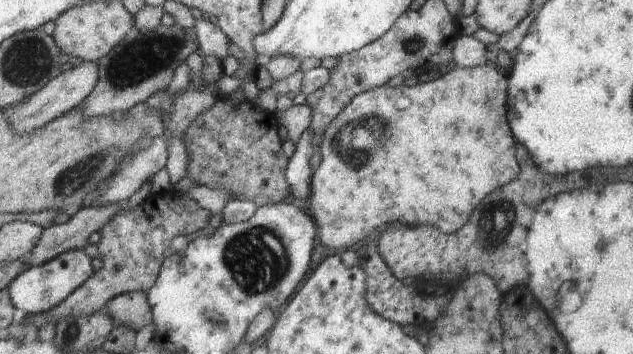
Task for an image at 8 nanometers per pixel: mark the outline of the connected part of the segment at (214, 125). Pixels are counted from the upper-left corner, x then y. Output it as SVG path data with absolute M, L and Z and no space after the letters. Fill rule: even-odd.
M223 97L201 112L183 132L189 150L187 178L197 185L225 189L232 200L249 200L257 208L283 202L289 192L287 156L277 136L279 118L245 98Z

